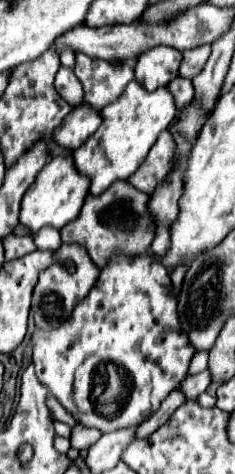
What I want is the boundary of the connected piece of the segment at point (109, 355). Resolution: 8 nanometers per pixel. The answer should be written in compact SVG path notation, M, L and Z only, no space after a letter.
M113 256L89 296L75 306L69 320L59 328L37 330L31 338L33 364L37 378L47 390L87 428L115 432L109 428L133 428L145 422L167 394L187 376L193 346L179 326L177 298L171 288L169 272L155 256Z

